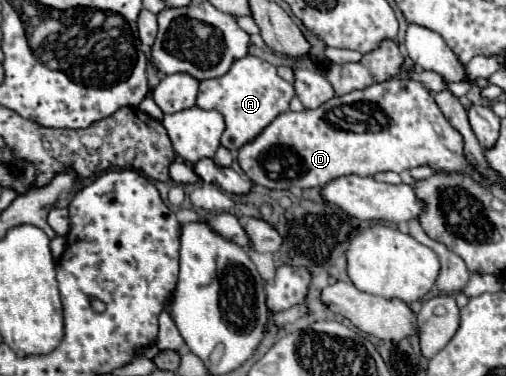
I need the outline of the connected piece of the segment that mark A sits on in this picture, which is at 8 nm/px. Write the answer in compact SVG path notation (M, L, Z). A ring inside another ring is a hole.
M244 56L232 64L232 68L222 76L222 78L212 78L212 80L202 80L200 90L198 90L198 100L196 106L204 110L220 110L220 114L226 120L226 130L222 134L222 146L228 148L230 152L238 152L242 146L252 142L276 116L284 114L290 108L290 100L294 98L294 86L286 80L282 80L276 74L276 68L268 64L266 60L260 60L256 56Z

